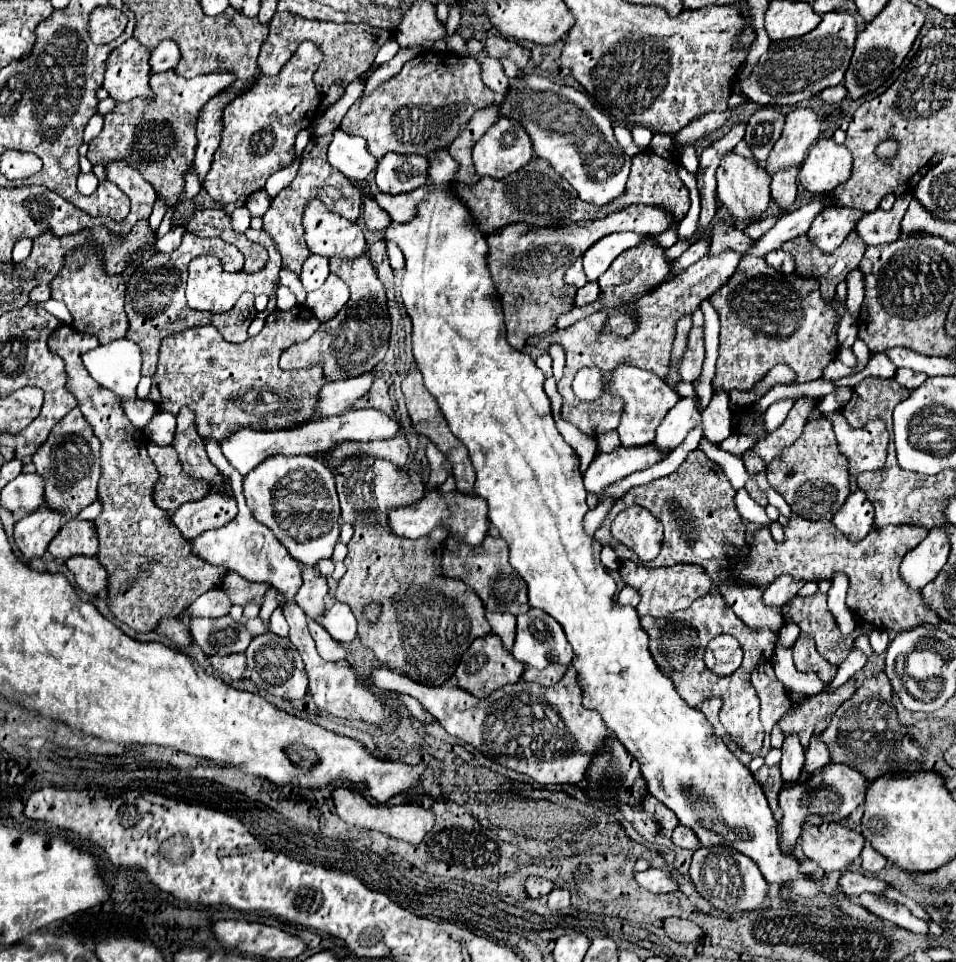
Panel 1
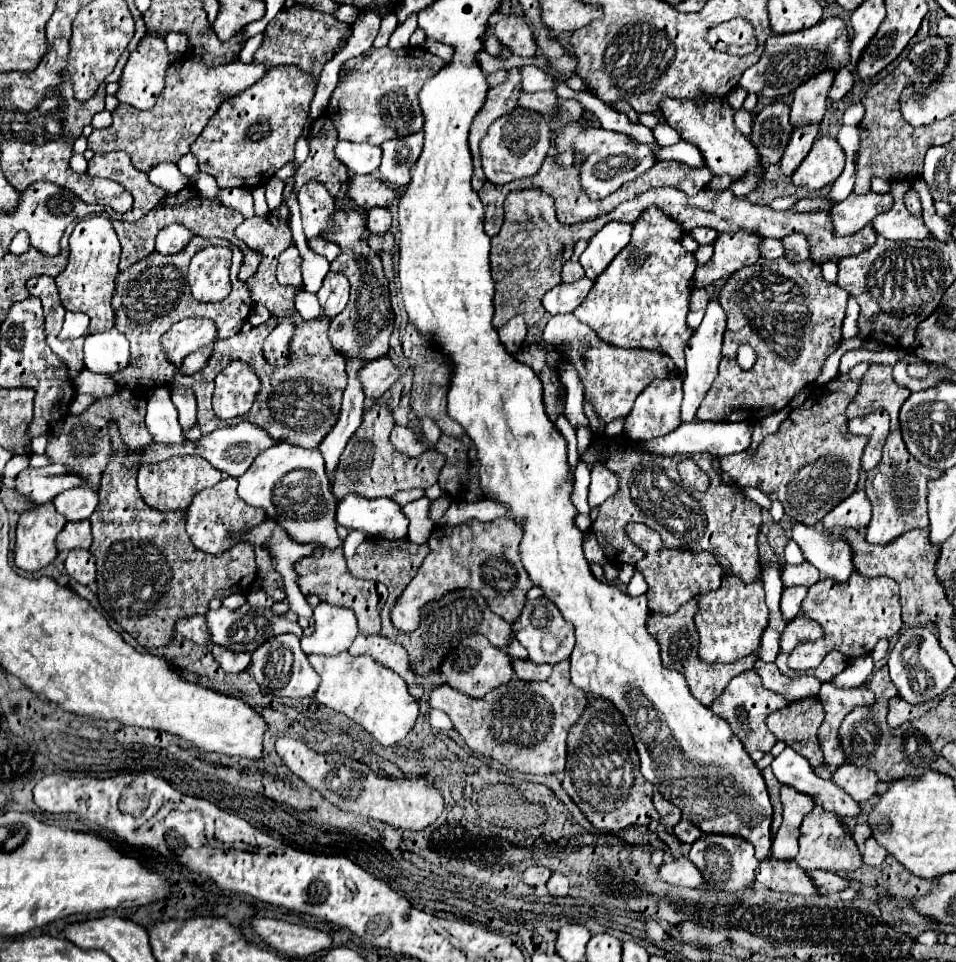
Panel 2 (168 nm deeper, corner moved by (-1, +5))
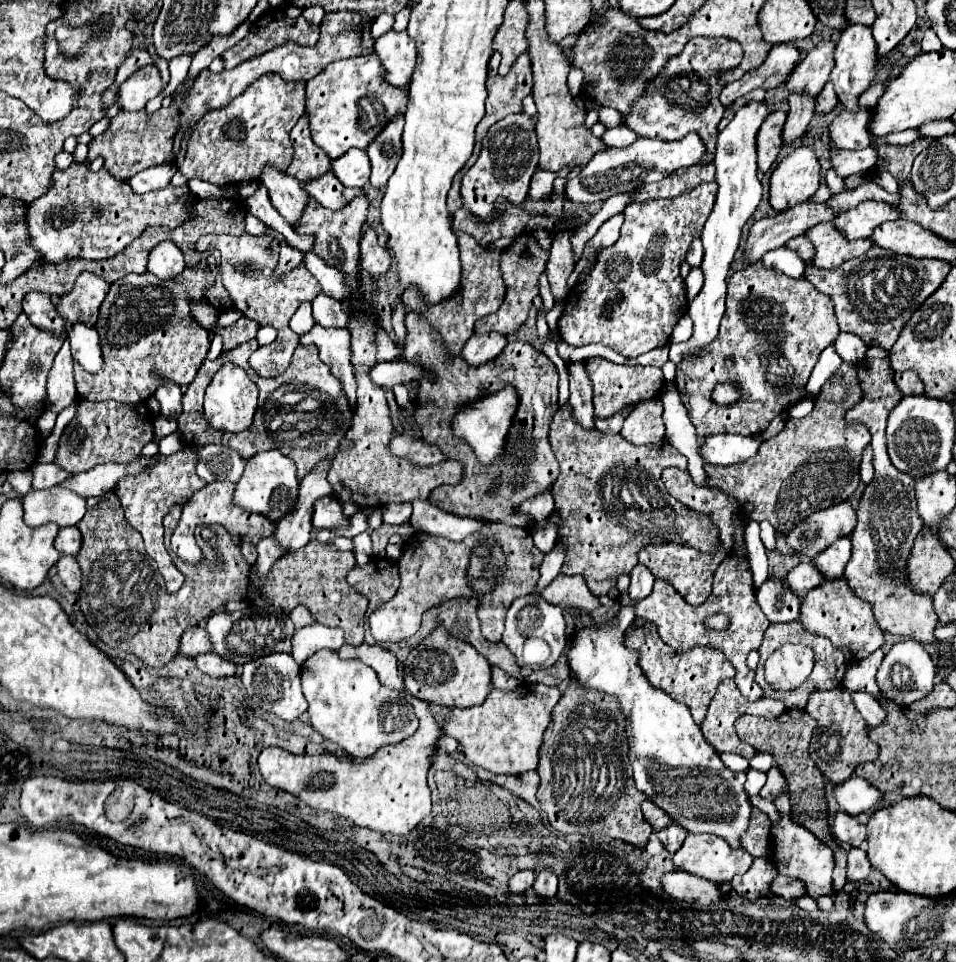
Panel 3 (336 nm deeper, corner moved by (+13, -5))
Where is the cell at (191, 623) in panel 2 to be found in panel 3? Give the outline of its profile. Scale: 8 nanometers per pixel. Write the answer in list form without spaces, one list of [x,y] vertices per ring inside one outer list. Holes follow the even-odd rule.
[[[192,626],[184,632],[182,640],[180,640],[180,654],[196,658],[202,652],[210,652],[212,644],[208,638],[208,632],[202,626]]]

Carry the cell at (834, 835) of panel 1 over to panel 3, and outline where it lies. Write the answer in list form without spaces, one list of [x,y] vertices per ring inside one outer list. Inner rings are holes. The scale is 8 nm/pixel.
[[[780,794],[778,798],[774,798],[774,806],[778,808],[780,822],[772,824],[772,828],[770,828],[770,840],[772,840],[770,862],[774,864],[778,874],[800,880],[806,888],[806,896],[820,898],[820,896],[832,894],[832,870],[834,870],[832,850],[824,842],[820,842],[812,832],[808,832],[806,828],[802,828],[800,824],[794,824],[790,820],[788,794]]]

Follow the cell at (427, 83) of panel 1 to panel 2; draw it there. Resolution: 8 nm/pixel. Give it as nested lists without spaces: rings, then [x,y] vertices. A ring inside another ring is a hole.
[[[406,46],[400,50],[368,50],[366,56],[348,60],[342,68],[350,70],[346,82],[342,82],[326,108],[326,114],[334,120],[338,136],[350,142],[368,142],[380,146],[386,140],[404,138],[424,130],[424,116],[418,104],[418,92],[424,82],[444,68],[444,60],[430,54],[420,46]]]

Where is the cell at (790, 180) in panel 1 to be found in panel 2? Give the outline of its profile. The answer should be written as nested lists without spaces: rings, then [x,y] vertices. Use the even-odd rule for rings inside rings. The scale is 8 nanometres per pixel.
[[[804,126],[792,132],[792,138],[780,160],[780,170],[784,176],[790,176],[800,166],[802,158],[810,152],[812,142],[816,140],[816,134],[818,134],[818,126]]]

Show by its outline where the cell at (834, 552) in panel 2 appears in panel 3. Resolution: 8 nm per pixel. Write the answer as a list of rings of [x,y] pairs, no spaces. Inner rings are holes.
[[[842,536],[842,540],[836,540],[830,548],[820,552],[814,562],[816,562],[818,570],[824,572],[828,580],[832,580],[832,578],[842,576],[842,570],[844,570],[846,562],[850,560],[850,554],[852,554],[850,536]]]

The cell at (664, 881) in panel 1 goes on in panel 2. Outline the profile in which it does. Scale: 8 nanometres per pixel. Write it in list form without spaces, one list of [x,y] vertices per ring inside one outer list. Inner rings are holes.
[[[674,860],[670,864],[662,864],[658,870],[658,878],[672,886],[688,886],[688,888],[698,888],[704,880],[702,874],[696,870],[696,866],[688,860]]]

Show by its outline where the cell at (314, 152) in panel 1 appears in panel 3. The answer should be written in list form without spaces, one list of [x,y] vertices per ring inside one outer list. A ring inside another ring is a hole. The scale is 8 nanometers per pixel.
[[[308,112],[298,120],[290,136],[296,154],[286,172],[296,176],[300,182],[308,182],[330,170],[330,158],[326,156],[326,152],[322,152],[322,148],[312,142]]]

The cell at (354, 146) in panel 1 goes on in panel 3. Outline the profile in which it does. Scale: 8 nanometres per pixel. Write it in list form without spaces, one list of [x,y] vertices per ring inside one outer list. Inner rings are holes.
[[[350,150],[332,162],[338,180],[352,188],[364,188],[370,178],[370,160],[364,150]]]

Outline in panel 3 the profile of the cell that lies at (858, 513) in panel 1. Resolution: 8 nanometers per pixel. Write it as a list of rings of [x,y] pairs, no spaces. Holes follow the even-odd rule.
[[[850,502],[814,512],[796,524],[786,534],[786,544],[792,548],[800,560],[814,560],[818,552],[826,550],[840,536],[848,536],[856,526],[856,512]]]

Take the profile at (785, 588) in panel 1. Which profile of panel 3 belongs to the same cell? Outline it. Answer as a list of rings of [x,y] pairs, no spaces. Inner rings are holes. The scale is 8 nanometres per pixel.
[[[802,562],[796,568],[790,570],[788,578],[784,580],[784,584],[800,598],[804,598],[812,588],[820,586],[826,580],[826,576],[822,576],[822,572],[818,572],[814,562]]]

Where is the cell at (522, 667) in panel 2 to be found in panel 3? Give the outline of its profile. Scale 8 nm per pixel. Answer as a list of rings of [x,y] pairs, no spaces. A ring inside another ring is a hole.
[[[492,666],[492,686],[498,690],[514,690],[518,688],[518,680],[514,680],[512,676],[508,676],[506,672],[502,672],[500,668]]]

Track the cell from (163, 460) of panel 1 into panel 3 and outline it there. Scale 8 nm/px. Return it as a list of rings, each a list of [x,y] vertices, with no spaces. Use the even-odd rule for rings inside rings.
[[[184,446],[176,454],[158,456],[158,464],[154,464],[154,468],[146,468],[146,472],[140,472],[138,476],[126,476],[126,480],[118,480],[118,484],[114,486],[114,492],[116,492],[118,500],[122,502],[126,520],[132,524],[132,528],[136,528],[142,534],[146,554],[156,562],[158,572],[166,580],[166,590],[170,594],[178,592],[178,588],[184,582],[184,576],[178,572],[170,554],[164,548],[162,518],[168,514],[168,510],[174,504],[186,502],[194,492],[198,492],[200,488],[206,486],[206,482],[202,478],[198,478],[198,474],[196,474],[196,460],[198,460],[196,448]]]

